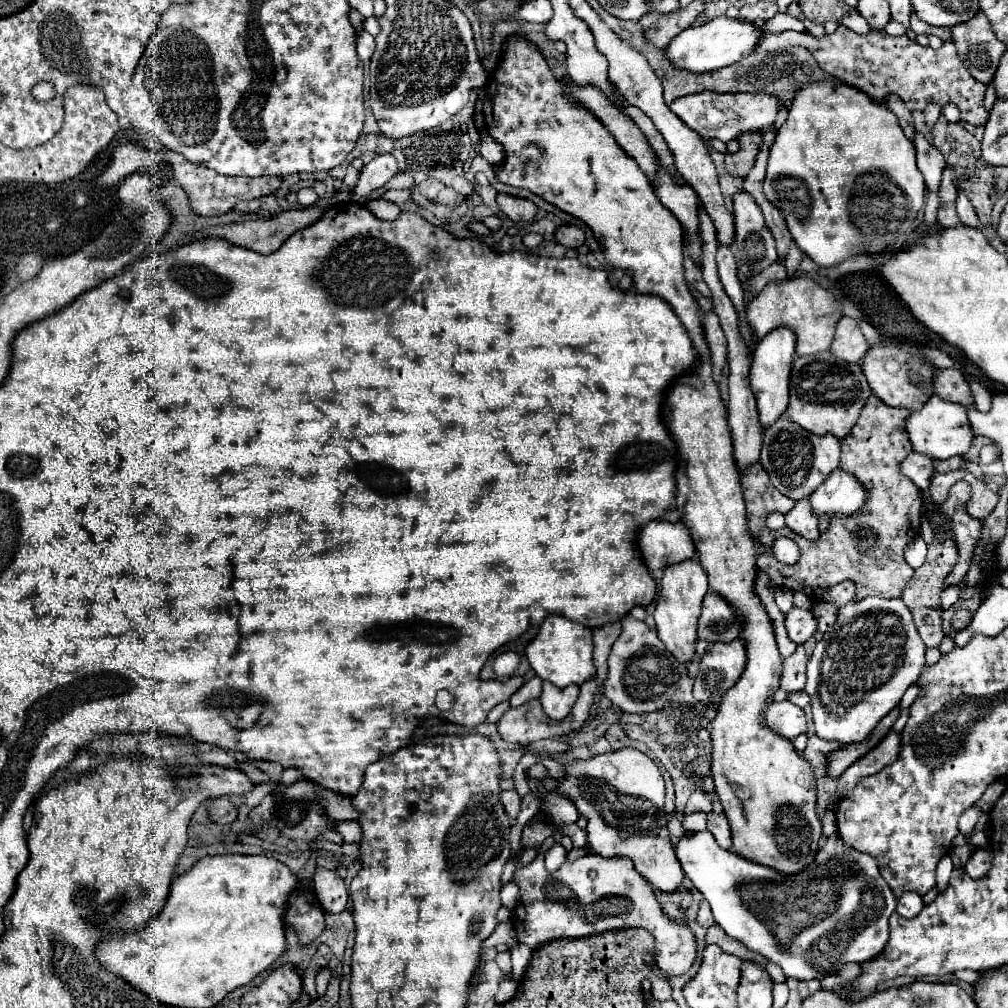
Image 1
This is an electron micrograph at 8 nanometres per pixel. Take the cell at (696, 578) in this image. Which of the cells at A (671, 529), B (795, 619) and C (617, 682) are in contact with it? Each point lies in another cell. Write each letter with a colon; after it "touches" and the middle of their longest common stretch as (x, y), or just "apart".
A: touches (680, 562)
B: apart
C: touches (668, 650)

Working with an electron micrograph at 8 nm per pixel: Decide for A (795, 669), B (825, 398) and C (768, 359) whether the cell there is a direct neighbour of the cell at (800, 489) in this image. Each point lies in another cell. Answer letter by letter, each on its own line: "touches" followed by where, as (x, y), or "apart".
A: apart
B: touches (809, 431)
C: touches (774, 422)

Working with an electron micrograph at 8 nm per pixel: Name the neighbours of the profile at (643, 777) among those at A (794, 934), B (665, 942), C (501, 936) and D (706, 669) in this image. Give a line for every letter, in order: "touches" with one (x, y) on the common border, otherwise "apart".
A: touches (679, 864)
B: touches (631, 862)
C: apart
D: apart

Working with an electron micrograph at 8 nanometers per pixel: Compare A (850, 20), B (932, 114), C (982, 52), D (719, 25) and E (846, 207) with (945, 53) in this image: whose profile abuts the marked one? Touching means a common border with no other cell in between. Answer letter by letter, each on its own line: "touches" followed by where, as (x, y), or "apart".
A: touches (853, 30)
B: touches (932, 102)
C: touches (965, 65)
D: touches (760, 42)
E: touches (857, 88)

